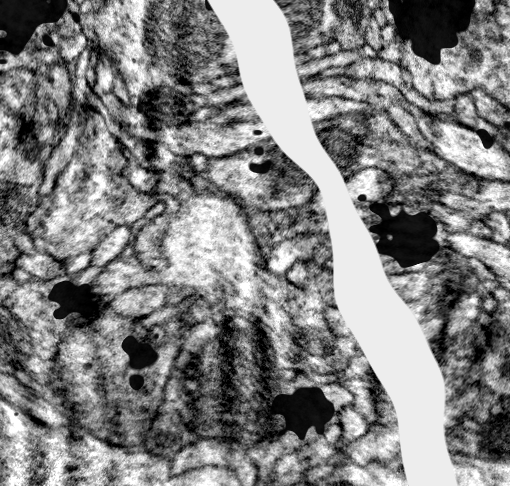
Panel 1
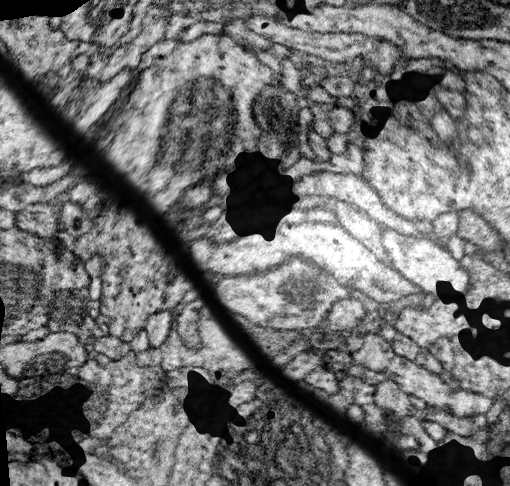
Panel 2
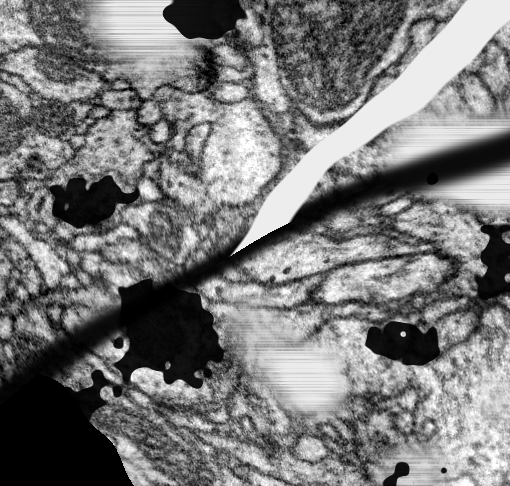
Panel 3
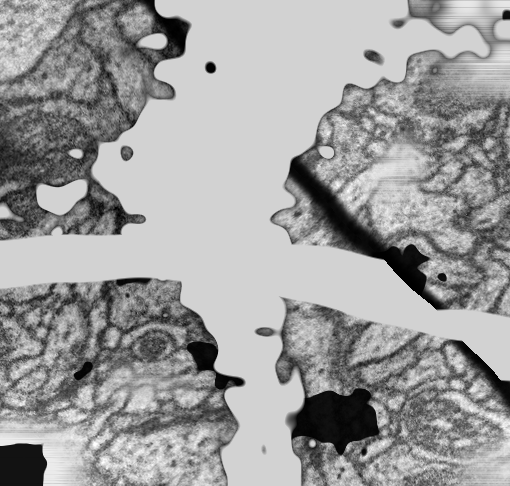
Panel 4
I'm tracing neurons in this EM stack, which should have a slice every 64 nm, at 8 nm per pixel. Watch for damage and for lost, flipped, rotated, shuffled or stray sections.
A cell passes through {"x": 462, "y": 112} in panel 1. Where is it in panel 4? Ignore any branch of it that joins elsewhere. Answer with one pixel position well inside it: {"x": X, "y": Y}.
{"x": 456, "y": 357}

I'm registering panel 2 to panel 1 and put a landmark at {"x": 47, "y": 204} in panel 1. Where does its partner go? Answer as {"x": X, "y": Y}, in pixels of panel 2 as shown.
{"x": 101, "y": 297}

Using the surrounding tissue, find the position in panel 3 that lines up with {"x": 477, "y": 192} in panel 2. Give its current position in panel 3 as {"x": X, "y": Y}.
{"x": 424, "y": 374}

